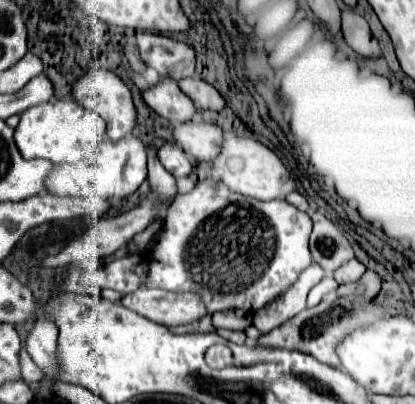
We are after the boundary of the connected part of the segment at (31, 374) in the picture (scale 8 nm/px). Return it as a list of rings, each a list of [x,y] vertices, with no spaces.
[[[23,349],[21,351],[21,371],[25,381],[41,381],[43,379],[43,371],[33,363],[33,359],[29,359],[29,353]]]

